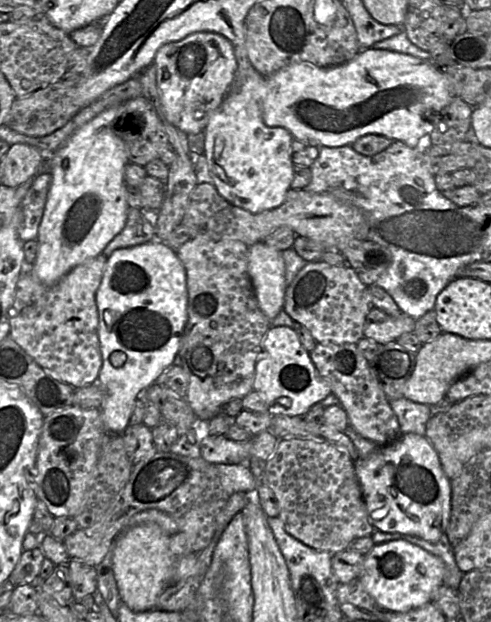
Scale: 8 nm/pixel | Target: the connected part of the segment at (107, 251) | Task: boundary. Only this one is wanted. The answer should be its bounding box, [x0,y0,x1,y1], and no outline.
[102,207,154,257]

